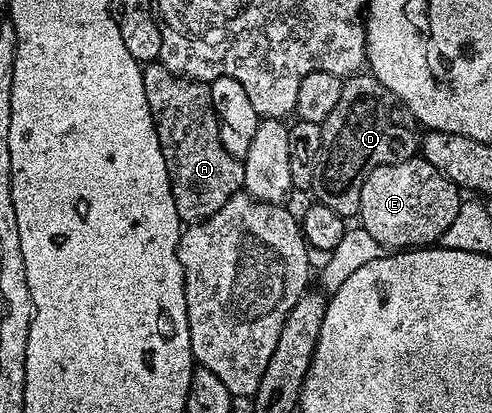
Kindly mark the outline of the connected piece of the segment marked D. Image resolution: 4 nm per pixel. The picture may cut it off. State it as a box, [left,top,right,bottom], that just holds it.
[312,72,420,220]

